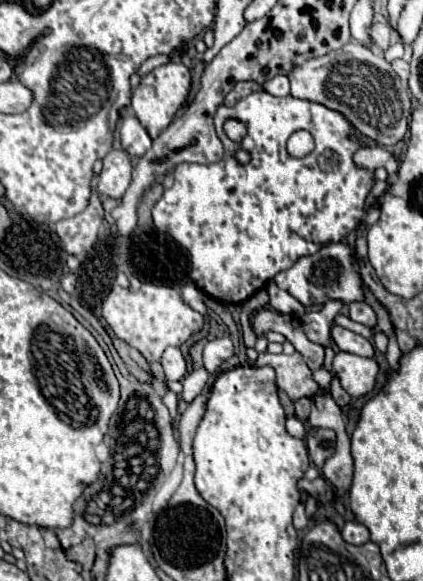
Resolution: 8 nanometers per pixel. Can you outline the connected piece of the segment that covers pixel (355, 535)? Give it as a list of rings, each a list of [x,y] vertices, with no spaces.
[[[348,521],[342,529],[342,537],[346,543],[352,543],[352,545],[364,545],[370,541],[370,531],[358,523],[358,521]]]

